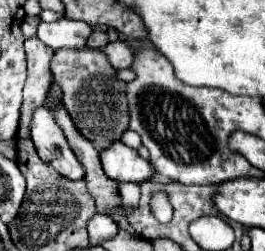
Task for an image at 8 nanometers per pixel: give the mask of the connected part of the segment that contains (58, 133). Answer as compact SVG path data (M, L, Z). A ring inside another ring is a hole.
M40 107L32 117L32 141L42 161L48 161L60 175L78 181L84 177L84 167L70 149L64 131L56 123L54 115Z

